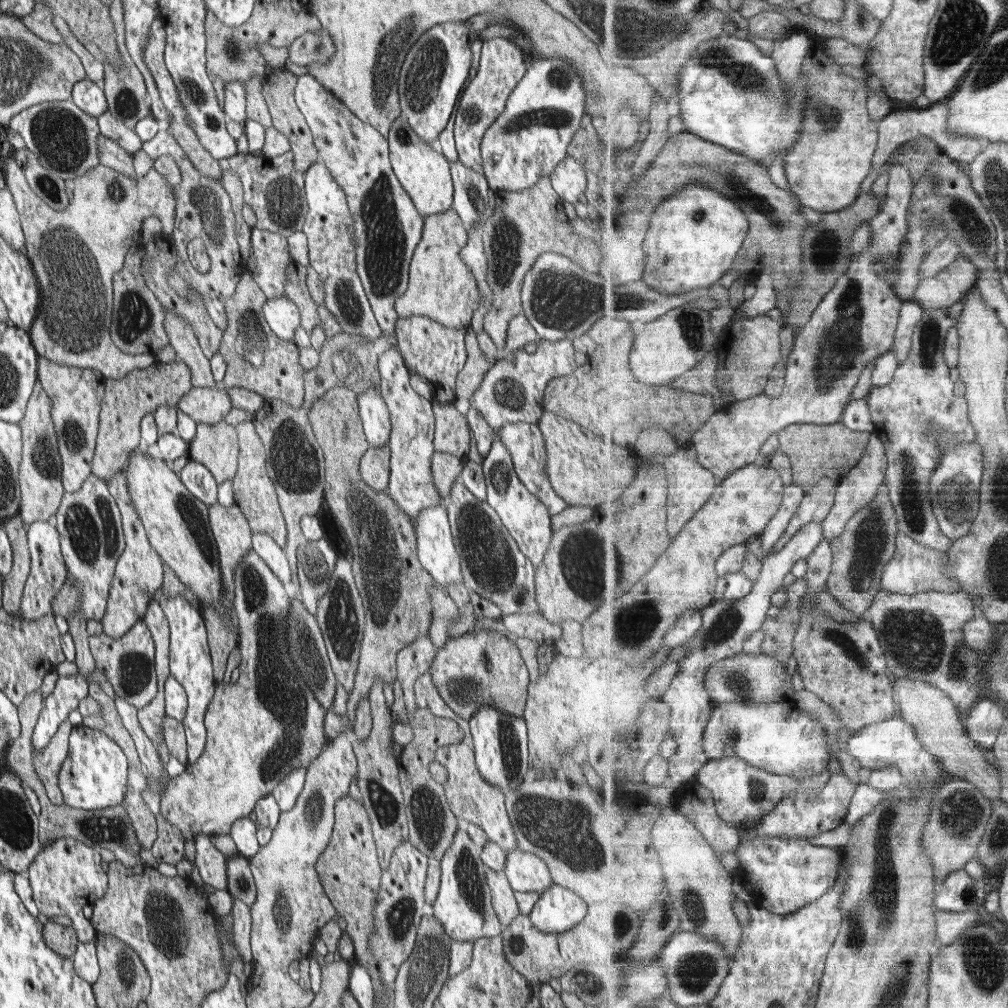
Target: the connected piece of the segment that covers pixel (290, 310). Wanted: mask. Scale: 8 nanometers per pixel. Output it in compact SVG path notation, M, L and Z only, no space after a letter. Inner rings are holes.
M286 296L267 299L263 306L264 321L284 341L293 341L300 325L299 308Z

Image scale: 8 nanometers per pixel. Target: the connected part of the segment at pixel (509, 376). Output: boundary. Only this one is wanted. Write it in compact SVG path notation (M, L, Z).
M540 339L537 344L538 348L532 354L516 350L508 356L501 357L485 374L478 391L474 392L471 402L474 402L475 409L493 432L497 432L509 422L538 423L544 411L543 397L549 382L553 378L574 373L579 366L581 358L578 357L576 345L571 340L550 342Z

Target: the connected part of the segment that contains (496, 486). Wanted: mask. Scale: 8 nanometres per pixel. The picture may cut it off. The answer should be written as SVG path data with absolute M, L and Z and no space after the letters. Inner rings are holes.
M494 437L490 450L484 458L483 474L487 486L486 502L499 514L502 524L508 529L510 536L517 542L519 549L532 560L534 566L542 564L553 537L551 514L544 503L521 483L514 470L514 464L506 445Z

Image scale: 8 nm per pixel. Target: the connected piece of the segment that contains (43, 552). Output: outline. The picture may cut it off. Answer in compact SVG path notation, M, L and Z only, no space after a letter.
M37 520L33 522L27 531L27 541L31 565L23 588L22 598L20 598L19 618L35 621L40 619L41 616L53 614L52 600L58 590L62 588L69 572L61 551L60 535L52 521Z

